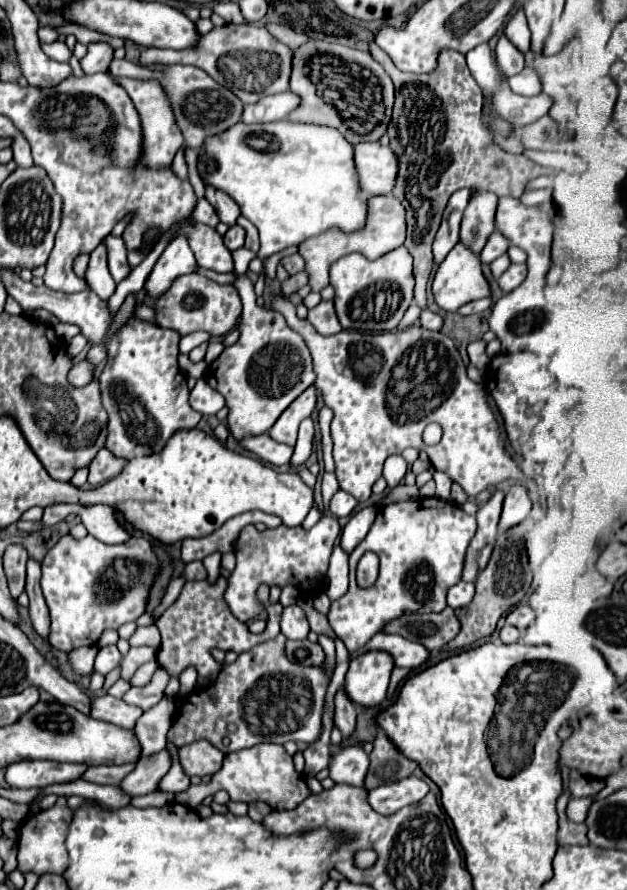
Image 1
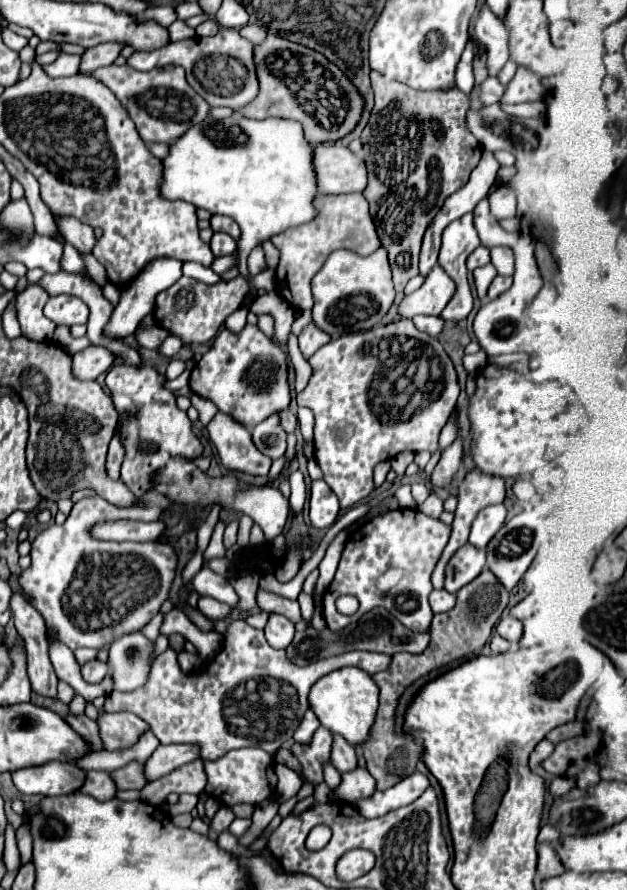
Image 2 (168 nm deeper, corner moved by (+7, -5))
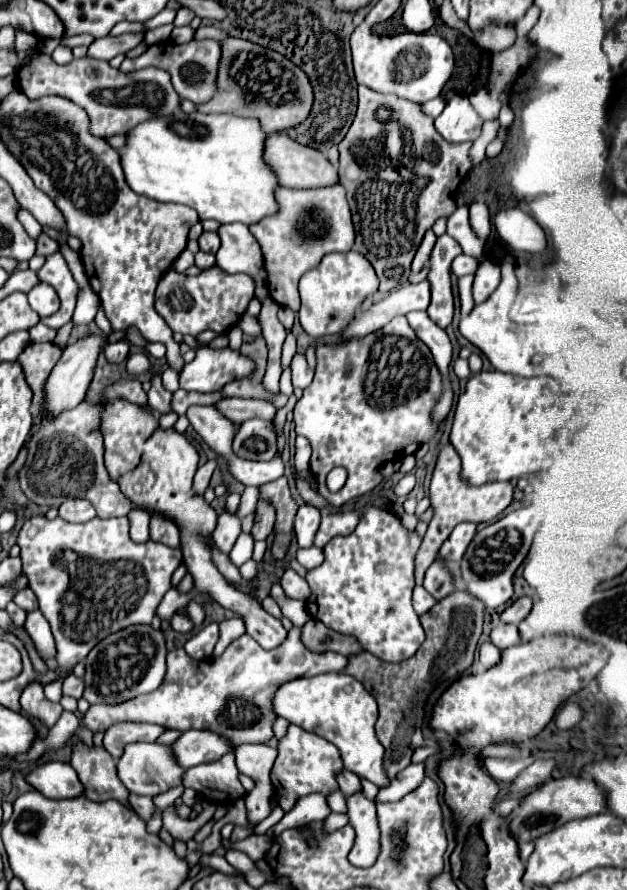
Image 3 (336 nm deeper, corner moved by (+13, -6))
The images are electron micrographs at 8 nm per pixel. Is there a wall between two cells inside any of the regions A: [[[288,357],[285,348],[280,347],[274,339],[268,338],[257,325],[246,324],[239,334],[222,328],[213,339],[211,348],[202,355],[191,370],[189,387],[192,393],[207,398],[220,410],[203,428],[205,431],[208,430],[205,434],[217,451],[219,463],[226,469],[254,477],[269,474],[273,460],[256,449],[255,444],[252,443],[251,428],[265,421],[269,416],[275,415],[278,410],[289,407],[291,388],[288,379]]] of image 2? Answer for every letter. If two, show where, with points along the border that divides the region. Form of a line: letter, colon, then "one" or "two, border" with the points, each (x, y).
A: two, border (219, 411), (229, 414), (250, 429)

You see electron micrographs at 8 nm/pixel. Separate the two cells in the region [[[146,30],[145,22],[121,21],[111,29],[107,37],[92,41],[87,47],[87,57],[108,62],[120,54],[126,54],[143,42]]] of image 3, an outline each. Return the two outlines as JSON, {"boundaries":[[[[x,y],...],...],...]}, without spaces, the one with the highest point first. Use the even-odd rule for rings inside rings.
{"boundaries":[[[[121,21],[120,24],[117,24],[111,29],[110,34],[117,36],[125,33],[140,33],[146,34],[145,22],[129,22]]],[[[125,33],[117,36],[108,34],[107,37],[95,38],[87,47],[87,57],[99,59],[99,61],[110,61],[112,58],[126,52],[143,42],[144,34]]]]}

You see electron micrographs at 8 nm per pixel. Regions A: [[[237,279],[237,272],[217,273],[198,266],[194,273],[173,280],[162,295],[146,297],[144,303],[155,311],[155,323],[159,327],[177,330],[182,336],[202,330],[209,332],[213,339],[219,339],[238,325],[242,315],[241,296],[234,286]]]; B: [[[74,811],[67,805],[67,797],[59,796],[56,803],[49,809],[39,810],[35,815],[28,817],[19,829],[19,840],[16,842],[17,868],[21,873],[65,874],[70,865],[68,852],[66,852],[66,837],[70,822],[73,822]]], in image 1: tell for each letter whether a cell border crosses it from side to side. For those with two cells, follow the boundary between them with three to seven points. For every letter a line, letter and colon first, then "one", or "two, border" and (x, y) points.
A: two, border (194, 272), (203, 274), (221, 284), (233, 285)
B: one

